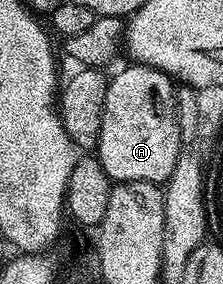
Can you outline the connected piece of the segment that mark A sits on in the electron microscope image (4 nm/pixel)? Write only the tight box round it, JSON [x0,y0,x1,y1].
[97,63,181,186]

